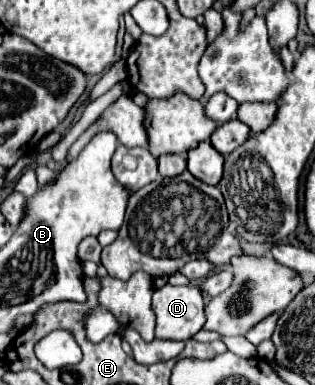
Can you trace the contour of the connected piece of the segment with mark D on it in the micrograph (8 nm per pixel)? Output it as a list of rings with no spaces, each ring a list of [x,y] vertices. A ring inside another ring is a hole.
[[[166,284],[154,290],[152,310],[156,314],[156,338],[190,340],[206,322],[204,307],[198,286]]]

